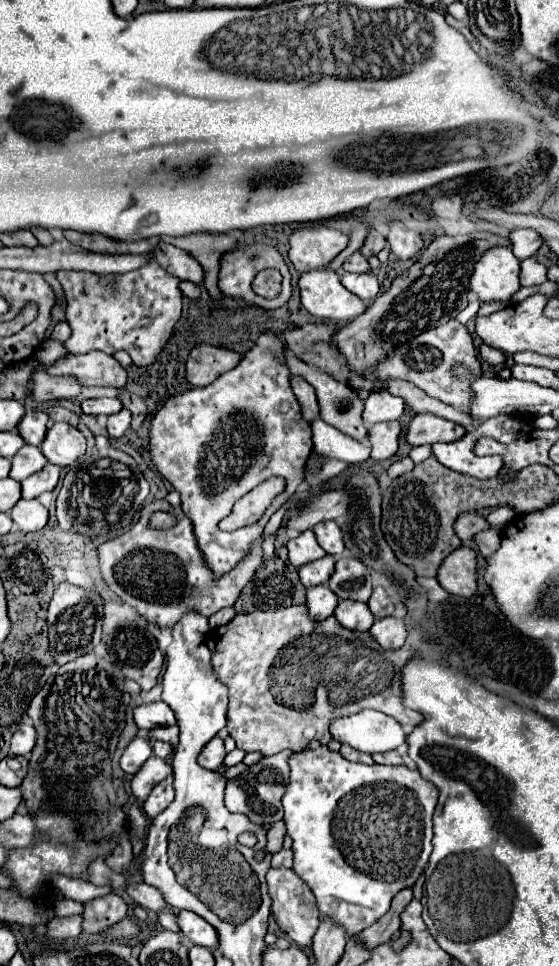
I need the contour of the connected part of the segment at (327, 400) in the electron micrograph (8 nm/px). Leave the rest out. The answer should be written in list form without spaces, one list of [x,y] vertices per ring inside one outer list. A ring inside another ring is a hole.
[[[288,354],[284,362],[290,368],[290,374],[300,374],[306,382],[310,382],[314,386],[316,396],[318,396],[318,404],[320,404],[320,418],[326,424],[338,428],[340,432],[352,436],[354,440],[364,440],[366,438],[366,428],[364,428],[364,422],[362,422],[362,416],[360,416],[364,402],[358,398],[358,394],[348,384],[342,384],[342,382],[334,380],[330,374],[326,374],[326,372],[322,372],[318,368],[312,368],[308,364],[304,364],[294,354]]]

